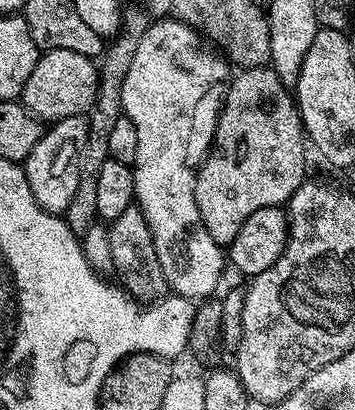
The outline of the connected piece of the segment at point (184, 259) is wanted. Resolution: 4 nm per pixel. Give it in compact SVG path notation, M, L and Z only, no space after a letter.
M162 19L149 25L134 53L134 61L130 61L126 81L122 81L124 114L134 121L134 129L138 133L138 157L131 164L135 202L150 225L154 253L158 257L158 265L162 265L164 280L175 294L193 301L211 296L226 268L226 255L221 244L216 243L214 237L206 233L206 225L202 225L202 217L194 201L194 185L196 172L212 146L212 136L216 133L216 121L220 117L229 82L230 64L223 54L213 50L201 32L176 19Z

